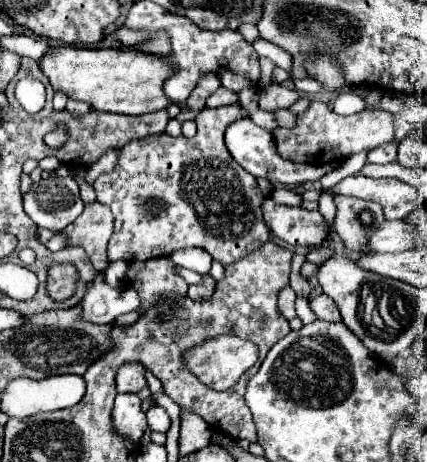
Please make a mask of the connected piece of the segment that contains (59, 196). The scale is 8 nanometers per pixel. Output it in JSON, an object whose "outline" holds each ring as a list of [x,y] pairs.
{"outline":[[[42,178],[24,196],[24,210],[40,228],[62,232],[82,214],[84,202],[74,178]]]}

